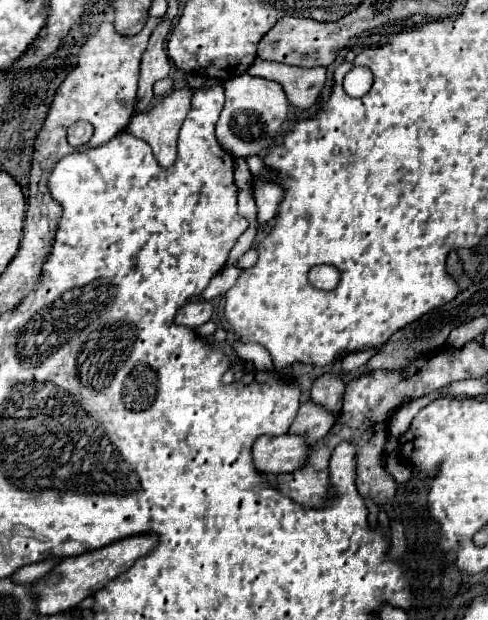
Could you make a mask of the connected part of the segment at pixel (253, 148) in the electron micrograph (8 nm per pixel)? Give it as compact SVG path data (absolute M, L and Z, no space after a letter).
M248 73L226 79L224 83L226 83L226 103L216 123L216 137L220 145L236 159L250 155L264 157L268 153L266 149L274 143L290 111L290 101L284 89L270 79L252 77Z

